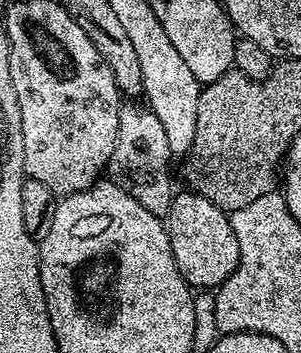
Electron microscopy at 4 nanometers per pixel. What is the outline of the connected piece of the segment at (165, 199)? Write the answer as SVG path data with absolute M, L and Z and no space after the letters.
M123 103L119 107L117 119L117 143L113 143L113 155L109 159L105 173L113 184L121 187L145 211L166 218L170 211L173 188L171 189L171 164L173 158L169 143L157 115L143 103Z

